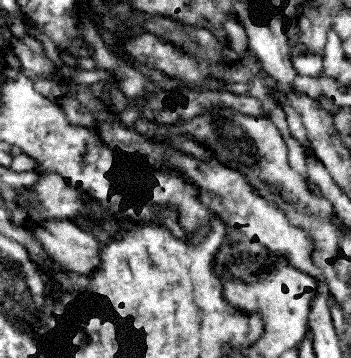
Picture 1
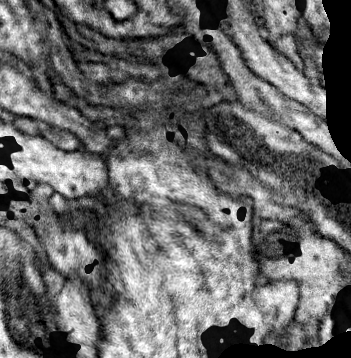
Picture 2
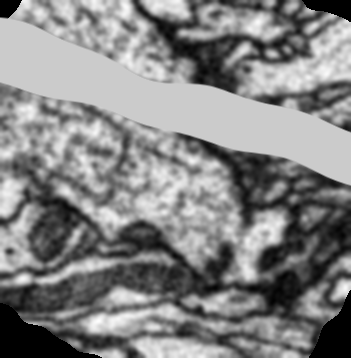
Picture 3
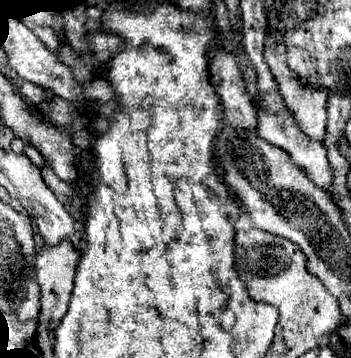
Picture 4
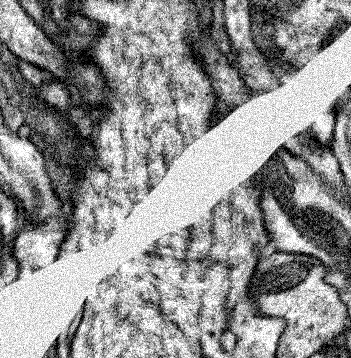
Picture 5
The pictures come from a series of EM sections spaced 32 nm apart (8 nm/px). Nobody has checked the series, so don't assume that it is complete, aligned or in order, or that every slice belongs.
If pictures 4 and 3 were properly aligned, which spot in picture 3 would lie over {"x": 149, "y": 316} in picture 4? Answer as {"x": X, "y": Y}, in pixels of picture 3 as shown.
{"x": 66, "y": 108}

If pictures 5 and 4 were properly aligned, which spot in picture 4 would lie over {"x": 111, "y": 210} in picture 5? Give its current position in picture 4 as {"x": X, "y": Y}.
{"x": 120, "y": 229}

